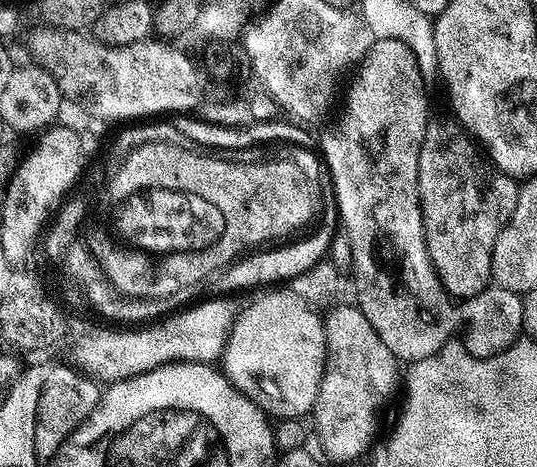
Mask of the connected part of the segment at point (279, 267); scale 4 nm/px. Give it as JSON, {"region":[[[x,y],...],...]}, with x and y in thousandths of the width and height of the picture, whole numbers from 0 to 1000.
{"region":[[[603,349],[592,353],[587,370],[581,370],[585,396],[592,411],[592,471],[596,469],[596,478],[585,499],[551,518],[547,529],[521,529],[516,535],[503,531],[488,533],[473,544],[458,546],[438,557],[430,567],[421,570],[419,576],[389,595],[384,610],[384,617],[387,615],[384,623],[389,634],[432,632],[436,623],[484,615],[490,606],[510,610],[520,604],[516,602],[520,595],[527,597],[527,602],[538,602],[551,589],[564,587],[575,572],[585,570],[587,563],[601,557],[609,548],[633,467],[629,463],[629,430],[624,426],[615,360]]]}

